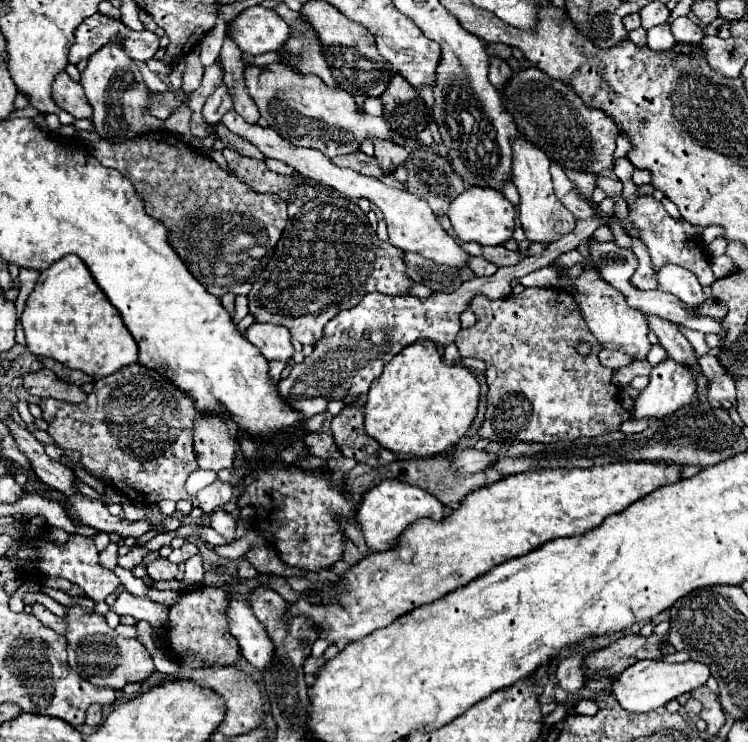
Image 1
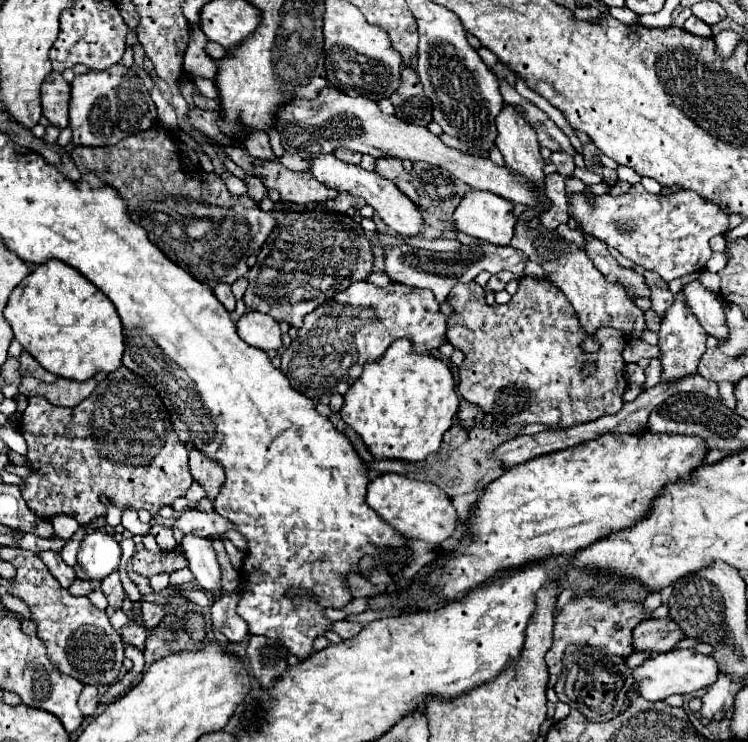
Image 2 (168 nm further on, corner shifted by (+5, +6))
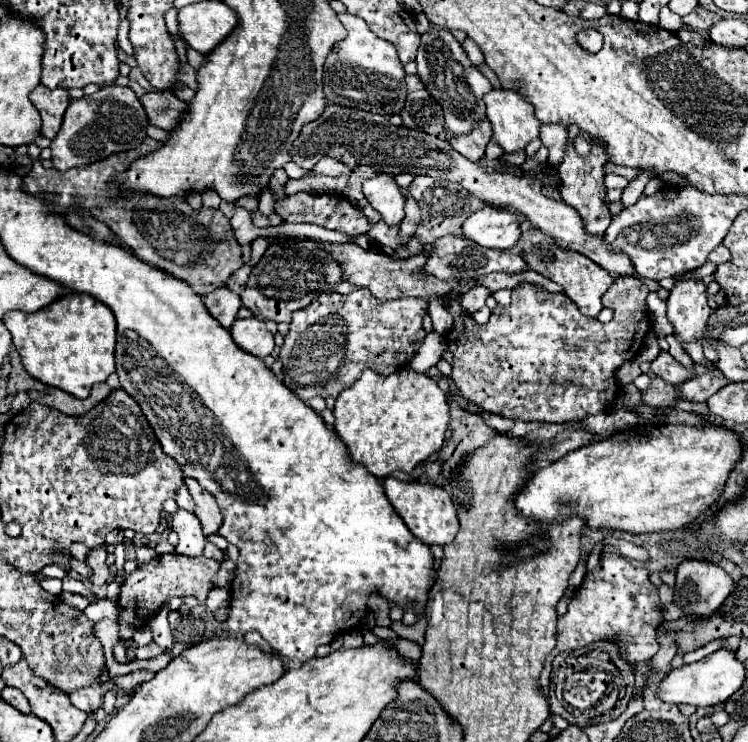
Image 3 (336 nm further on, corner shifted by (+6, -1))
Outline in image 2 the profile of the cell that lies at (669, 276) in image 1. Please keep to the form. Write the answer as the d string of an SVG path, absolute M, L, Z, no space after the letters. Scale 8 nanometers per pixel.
M701 281L687 283L683 287L683 295L687 297L689 309L699 319L699 323L703 325L707 335L715 337L719 343L727 341L729 329L727 329L725 313L723 313L723 297L707 291Z

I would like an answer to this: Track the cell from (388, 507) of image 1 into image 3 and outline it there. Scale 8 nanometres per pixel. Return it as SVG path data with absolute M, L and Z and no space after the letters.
M386 478L384 492L386 492L388 502L394 506L396 514L404 520L404 524L410 528L410 532L424 544L446 546L456 538L458 516L456 516L452 498L448 496L448 492L444 488L424 484L424 482L400 482L396 478Z

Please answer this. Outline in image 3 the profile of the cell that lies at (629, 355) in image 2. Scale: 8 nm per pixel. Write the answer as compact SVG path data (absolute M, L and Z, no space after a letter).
M660 352L660 354L656 356L656 360L652 360L650 370L652 370L658 378L662 378L662 380L666 380L666 382L670 382L670 384L680 384L682 380L688 380L688 378L694 376L690 370L682 368L682 364L680 364L678 360L674 360L668 352Z

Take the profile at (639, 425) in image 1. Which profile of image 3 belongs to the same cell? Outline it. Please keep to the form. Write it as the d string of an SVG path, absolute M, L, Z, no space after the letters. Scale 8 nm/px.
M708 374L694 376L678 386L678 400L696 402L696 404L706 402L712 394L716 394L726 384L728 384L726 378L712 378Z

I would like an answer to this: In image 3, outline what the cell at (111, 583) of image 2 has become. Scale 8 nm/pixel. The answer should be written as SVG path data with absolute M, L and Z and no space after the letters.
M66 576L62 582L64 582L64 590L70 590L70 592L76 592L76 594L82 594L82 596L86 596L90 602L96 600L96 596L84 586L84 582L80 582L80 580L72 580L70 576Z

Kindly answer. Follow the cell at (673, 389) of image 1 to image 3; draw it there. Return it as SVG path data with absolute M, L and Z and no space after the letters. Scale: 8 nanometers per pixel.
M678 280L666 302L668 320L680 344L700 342L710 316L708 294L702 280Z

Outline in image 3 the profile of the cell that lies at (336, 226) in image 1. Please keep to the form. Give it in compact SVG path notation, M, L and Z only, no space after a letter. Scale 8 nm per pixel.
M286 238L268 246L264 256L254 266L246 290L240 294L242 304L252 310L254 316L274 322L290 322L296 310L306 308L318 294L324 294L342 282L344 270L332 258L332 254L316 240L300 242L298 238Z

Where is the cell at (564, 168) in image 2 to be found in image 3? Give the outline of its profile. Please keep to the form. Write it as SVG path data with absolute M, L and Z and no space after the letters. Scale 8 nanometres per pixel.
M544 124L542 132L540 132L540 140L550 150L548 166L558 168L562 162L562 156L564 156L566 142L568 142L568 130L562 128L560 124Z

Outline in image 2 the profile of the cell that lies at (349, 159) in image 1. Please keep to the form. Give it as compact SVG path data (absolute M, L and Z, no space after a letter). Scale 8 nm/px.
M335 149L333 155L335 155L337 159L341 159L341 161L345 161L345 163L351 163L351 165L355 165L355 163L361 161L361 153L355 153L355 151L351 151L351 149Z

